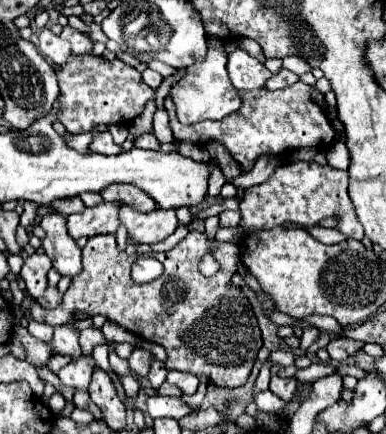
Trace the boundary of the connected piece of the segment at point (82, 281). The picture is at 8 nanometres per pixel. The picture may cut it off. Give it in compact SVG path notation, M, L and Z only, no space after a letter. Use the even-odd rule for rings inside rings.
M189 230L189 234L171 250L167 252L149 252L147 256L157 258L163 264L163 274L157 280L151 280L147 284L137 284L131 278L131 264L139 258L139 254L125 254L117 248L117 240L115 234L99 234L99 236L91 236L89 242L83 248L83 270L81 274L77 274L69 286L69 290L65 292L63 302L53 308L53 310L43 310L39 304L35 304L33 300L25 300L23 302L23 310L29 312L29 316L37 322L45 322L51 326L59 326L67 320L71 320L71 316L77 310L89 312L91 316L101 314L105 318L109 318L111 322L123 326L125 330L133 332L135 336L161 344L167 350L167 370L181 370L181 372L191 372L195 376L205 374L211 382L215 382L217 386L223 388L237 388L243 386L253 362L257 358L259 348L263 346L261 342L261 332L257 326L257 318L251 310L251 304L247 300L247 296L243 294L241 288L235 288L231 284L231 276L235 274L235 266L239 262L239 246L235 244L227 244L227 242L209 242L205 232L197 232L197 230ZM203 254L215 254L215 258L221 264L219 274L215 274L213 278L205 278L199 272L199 260L203 258Z

